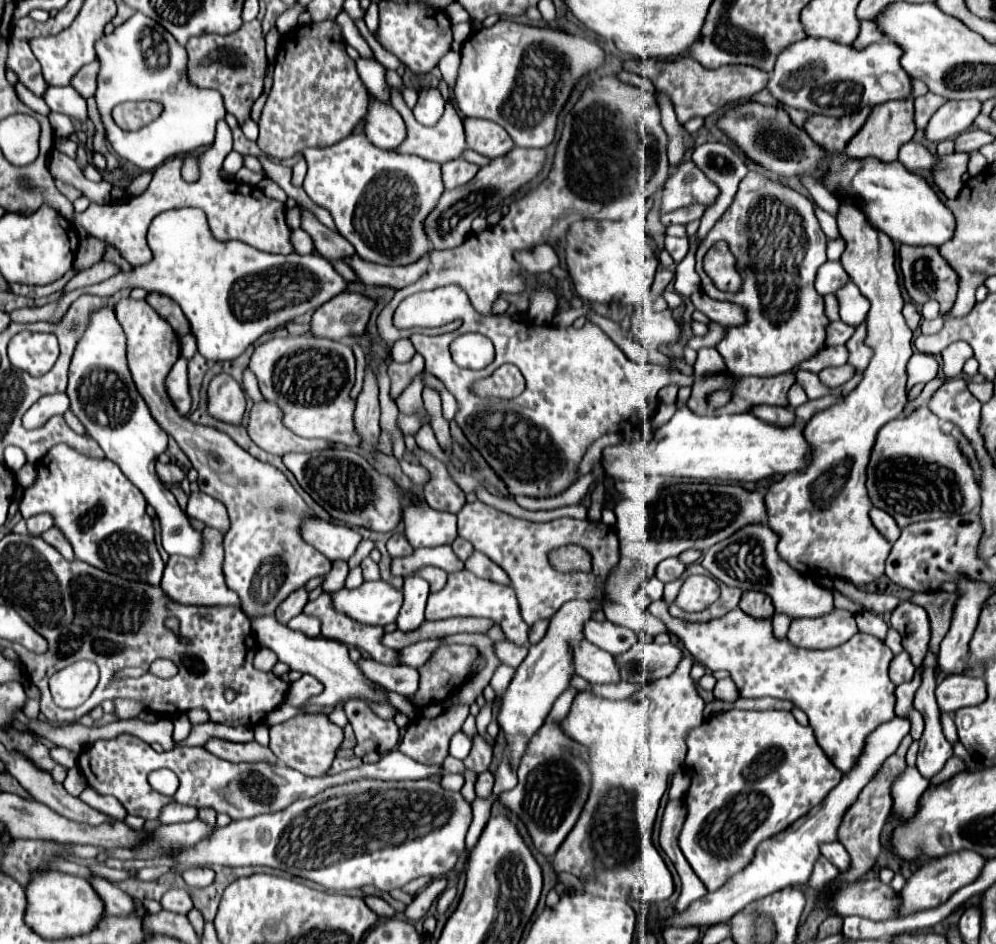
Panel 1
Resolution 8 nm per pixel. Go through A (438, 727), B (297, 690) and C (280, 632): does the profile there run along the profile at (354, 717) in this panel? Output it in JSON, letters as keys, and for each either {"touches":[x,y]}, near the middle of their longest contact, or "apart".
{"A":{"touches":[399,740]},"B":"apart","C":{"touches":[356,700]}}

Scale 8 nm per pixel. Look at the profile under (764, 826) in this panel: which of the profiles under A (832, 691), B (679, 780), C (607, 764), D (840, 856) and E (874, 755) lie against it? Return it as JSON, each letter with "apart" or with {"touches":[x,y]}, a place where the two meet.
{"A":{"touches":[824,751]},"B":{"touches":[689,783]},"C":{"touches":[690,731]},"D":"apart","E":{"touches":[777,834]}}

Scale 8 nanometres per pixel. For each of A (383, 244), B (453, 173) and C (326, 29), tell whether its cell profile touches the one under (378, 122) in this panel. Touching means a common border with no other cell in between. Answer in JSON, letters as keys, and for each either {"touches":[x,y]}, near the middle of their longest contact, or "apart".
{"A":{"touches":[377,145]},"B":"apart","C":{"touches":[368,106]}}

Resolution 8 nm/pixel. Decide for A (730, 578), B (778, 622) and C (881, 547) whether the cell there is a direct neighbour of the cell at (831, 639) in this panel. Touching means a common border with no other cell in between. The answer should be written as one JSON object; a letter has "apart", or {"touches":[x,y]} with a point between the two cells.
{"A":{"touches":[814,617]},"B":{"touches":[789,627]},"C":"apart"}

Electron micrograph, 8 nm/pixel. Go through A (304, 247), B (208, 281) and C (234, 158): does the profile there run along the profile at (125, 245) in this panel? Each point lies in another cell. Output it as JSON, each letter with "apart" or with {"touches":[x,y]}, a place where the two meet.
{"A":{"touches":[292,241]},"B":{"touches":[210,232]},"C":{"touches":[225,157]}}

